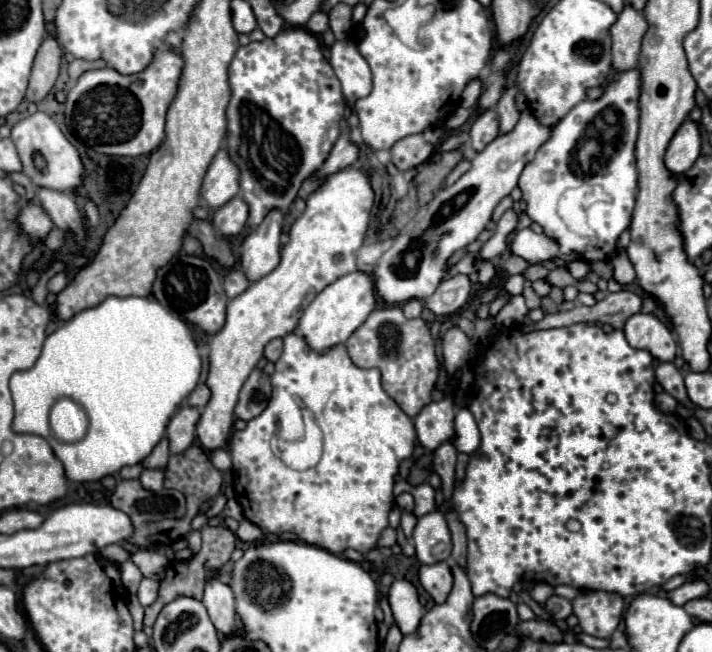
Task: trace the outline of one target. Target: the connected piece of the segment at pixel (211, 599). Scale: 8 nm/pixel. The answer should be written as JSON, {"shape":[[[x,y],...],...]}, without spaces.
{"shape":[[[217,576],[207,578],[201,602],[205,604],[215,628],[225,636],[231,634],[235,626],[235,598],[229,584]]]}

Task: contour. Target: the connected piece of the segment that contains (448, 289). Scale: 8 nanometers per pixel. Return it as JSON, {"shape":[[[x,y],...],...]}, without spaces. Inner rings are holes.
{"shape":[[[455,274],[453,278],[443,280],[435,294],[425,300],[425,306],[439,318],[439,316],[451,316],[459,312],[471,294],[473,282],[469,280],[467,274]]]}

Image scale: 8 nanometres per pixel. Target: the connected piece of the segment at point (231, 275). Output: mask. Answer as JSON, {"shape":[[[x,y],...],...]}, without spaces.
{"shape":[[[239,268],[229,270],[229,272],[225,274],[225,278],[223,278],[223,288],[225,288],[225,294],[227,294],[229,298],[239,296],[247,286],[249,286],[249,282],[247,282],[247,278],[243,278],[243,272],[241,272]]]}

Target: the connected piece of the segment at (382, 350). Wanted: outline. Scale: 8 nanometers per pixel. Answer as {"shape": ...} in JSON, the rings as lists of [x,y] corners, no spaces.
{"shape":[[[399,306],[377,308],[345,342],[347,354],[359,368],[377,368],[381,372],[383,390],[397,402],[397,406],[415,418],[423,406],[431,402],[431,390],[439,376],[439,362],[435,354],[435,340],[429,326],[421,318],[405,318]]]}

